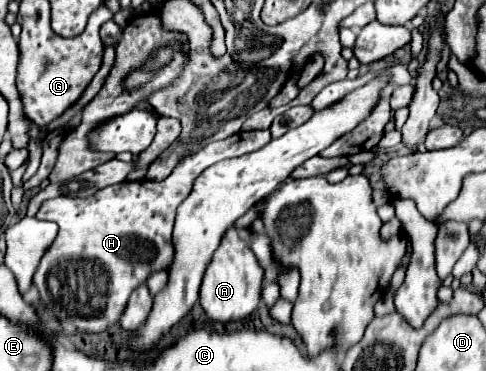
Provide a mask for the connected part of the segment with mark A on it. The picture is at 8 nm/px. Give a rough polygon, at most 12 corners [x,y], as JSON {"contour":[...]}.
{"contour":[[231,227],[203,283],[213,321],[241,321],[261,301],[263,267]]}

